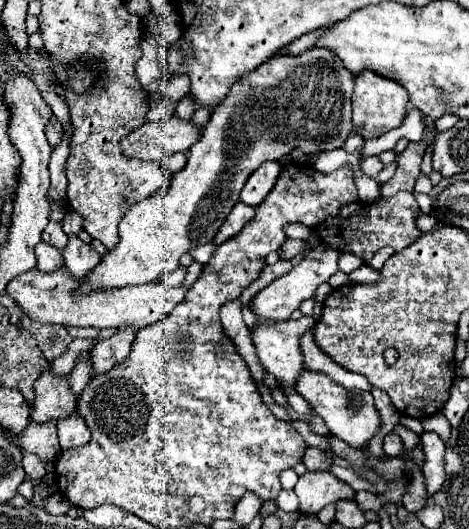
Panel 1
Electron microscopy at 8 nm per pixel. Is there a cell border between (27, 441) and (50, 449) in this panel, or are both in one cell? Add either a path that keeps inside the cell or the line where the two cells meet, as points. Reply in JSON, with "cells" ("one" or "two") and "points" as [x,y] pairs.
{"cells":"one","points":[[43,448]]}

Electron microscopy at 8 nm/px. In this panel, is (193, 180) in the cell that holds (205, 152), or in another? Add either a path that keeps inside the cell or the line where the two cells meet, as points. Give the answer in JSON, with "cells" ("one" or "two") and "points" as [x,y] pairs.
{"cells":"one","points":[[193,163]]}

